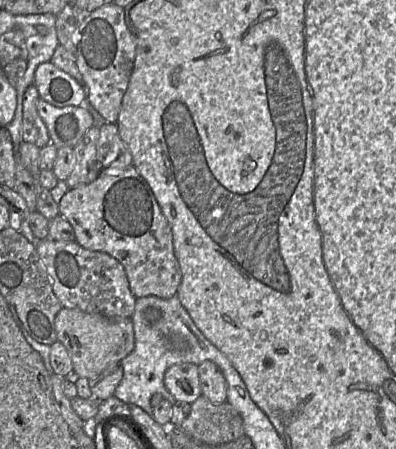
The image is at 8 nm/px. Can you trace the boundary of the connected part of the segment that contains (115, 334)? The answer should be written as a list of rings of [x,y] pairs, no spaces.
[[[61,308],[54,321],[57,340],[66,348],[79,378],[93,379],[115,366],[134,348],[135,337],[131,318],[109,319],[78,309]]]

